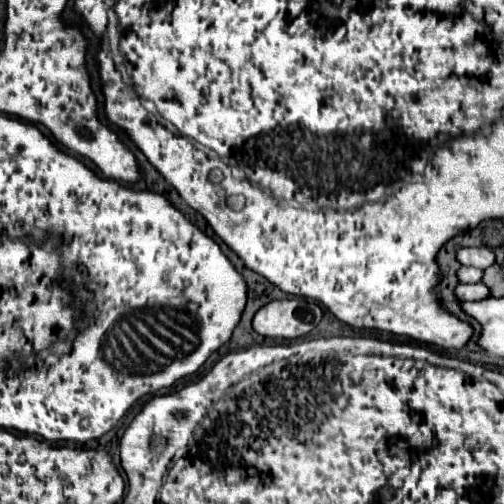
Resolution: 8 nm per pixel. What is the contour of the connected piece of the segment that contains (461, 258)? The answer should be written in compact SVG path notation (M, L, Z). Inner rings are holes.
M480 246L480 248L458 248L456 260L462 266L474 266L474 268L486 270L488 266L494 264L494 254L486 246Z

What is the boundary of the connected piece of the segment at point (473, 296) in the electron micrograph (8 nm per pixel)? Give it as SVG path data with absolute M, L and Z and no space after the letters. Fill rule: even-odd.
M476 282L476 284L458 284L454 294L456 294L458 300L482 300L482 298L490 296L488 288L482 282Z

